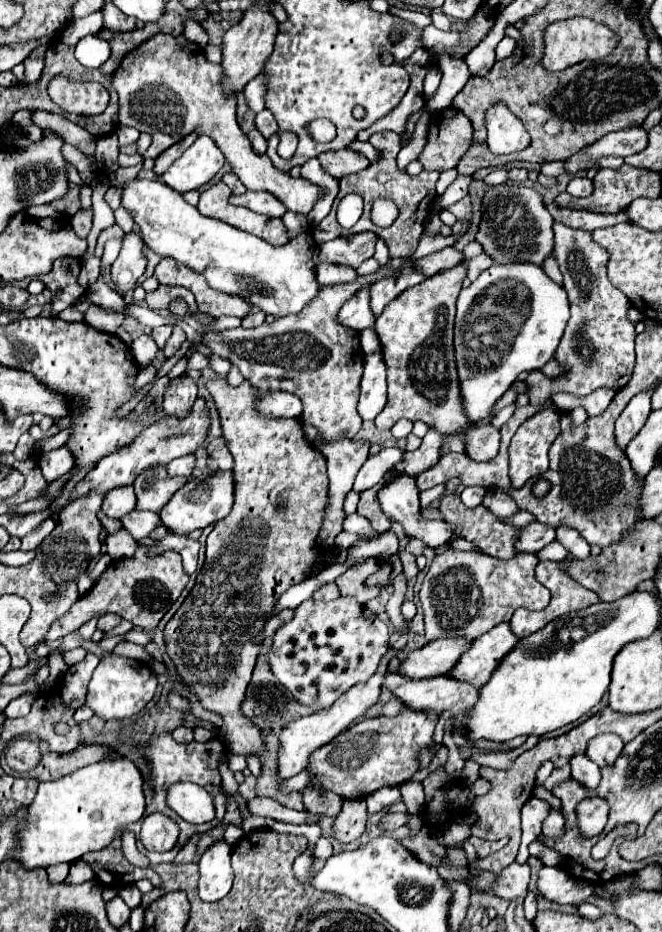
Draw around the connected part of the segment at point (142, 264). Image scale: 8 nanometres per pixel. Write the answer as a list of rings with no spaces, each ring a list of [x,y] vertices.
[[[132,230],[124,236],[124,244],[120,250],[120,256],[112,264],[112,280],[116,286],[126,294],[128,290],[134,290],[138,278],[146,270],[146,256],[144,256],[144,242],[138,230]]]

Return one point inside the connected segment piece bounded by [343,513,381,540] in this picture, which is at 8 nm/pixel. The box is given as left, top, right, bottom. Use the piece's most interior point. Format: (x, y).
(354, 523)

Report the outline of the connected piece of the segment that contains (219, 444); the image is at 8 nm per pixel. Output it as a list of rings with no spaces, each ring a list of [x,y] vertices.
[[[212,438],[208,444],[208,466],[213,471],[231,471],[233,469],[234,459],[222,438]]]

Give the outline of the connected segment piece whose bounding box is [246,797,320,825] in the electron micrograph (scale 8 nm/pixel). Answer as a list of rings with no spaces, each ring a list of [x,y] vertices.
[[[256,797],[246,803],[248,810],[254,814],[272,819],[283,821],[286,823],[301,825],[301,824],[318,824],[320,816],[312,815],[306,811],[296,811],[270,798]]]

